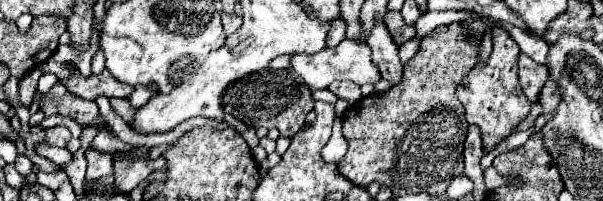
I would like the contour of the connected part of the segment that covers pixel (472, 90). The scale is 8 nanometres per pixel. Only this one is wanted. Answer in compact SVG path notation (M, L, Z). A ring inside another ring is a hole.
M491 27L491 31L493 31L493 51L489 61L477 63L477 67L469 73L469 77L463 79L457 87L457 99L463 103L465 119L469 125L479 127L485 153L489 153L503 139L507 139L531 111L531 103L523 95L517 77L519 47L503 29Z

